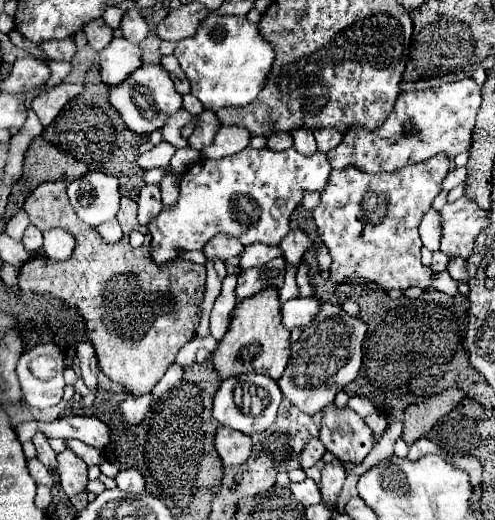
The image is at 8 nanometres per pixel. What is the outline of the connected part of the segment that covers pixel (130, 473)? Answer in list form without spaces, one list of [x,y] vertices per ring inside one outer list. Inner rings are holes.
[[[128,467],[124,471],[120,471],[116,477],[114,477],[116,485],[120,491],[124,493],[132,493],[132,495],[140,495],[144,491],[144,477],[142,473],[136,469],[136,467]]]

